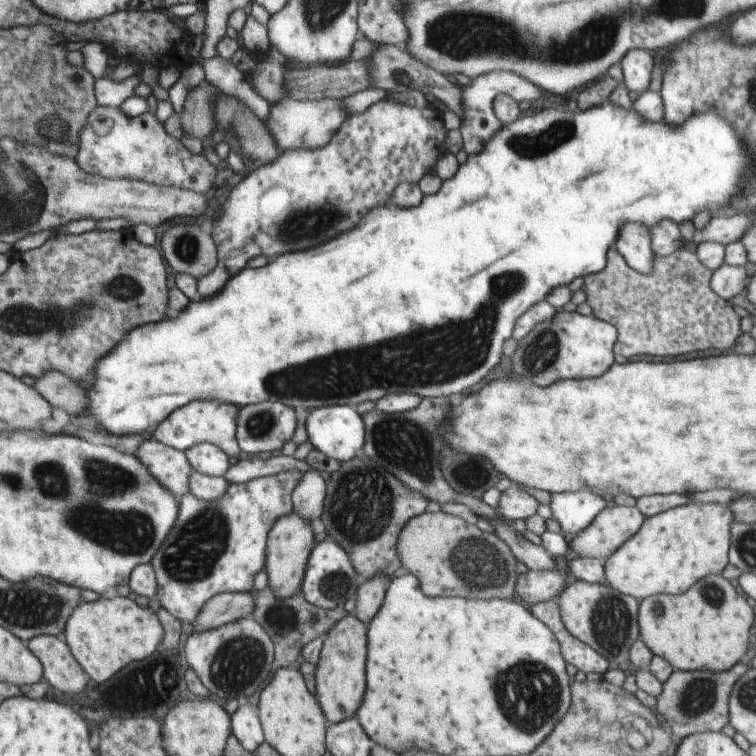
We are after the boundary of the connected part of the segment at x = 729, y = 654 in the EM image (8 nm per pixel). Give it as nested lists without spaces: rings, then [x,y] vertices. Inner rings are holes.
[[[710,575],[681,595],[650,595],[639,601],[639,638],[674,671],[729,671],[744,660],[754,612],[738,587],[722,575]]]

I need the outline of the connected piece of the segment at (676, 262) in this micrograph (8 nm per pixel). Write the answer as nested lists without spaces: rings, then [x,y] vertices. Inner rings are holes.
[[[610,246],[606,266],[596,274],[586,276],[582,290],[586,294],[585,302],[592,308],[593,315],[617,328],[614,354],[620,354],[624,358],[634,358],[634,356],[668,358],[668,356],[684,356],[704,350],[730,350],[734,348],[736,338],[742,334],[741,318],[734,306],[720,298],[710,288],[713,273],[698,260],[695,252],[684,246],[676,249],[671,255],[654,255],[649,273],[636,272],[624,257],[616,252],[616,248]]]

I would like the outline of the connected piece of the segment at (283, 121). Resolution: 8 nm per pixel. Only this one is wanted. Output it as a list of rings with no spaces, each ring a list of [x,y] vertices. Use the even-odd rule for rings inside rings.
[[[290,96],[282,97],[279,101],[269,104],[270,116],[264,121],[265,126],[282,153],[300,149],[326,148],[337,128],[350,116],[340,110],[340,100],[309,101],[293,99]]]

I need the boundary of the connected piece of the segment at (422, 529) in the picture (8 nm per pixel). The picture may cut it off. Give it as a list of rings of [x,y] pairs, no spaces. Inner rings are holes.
[[[438,507],[406,523],[398,537],[397,555],[403,572],[418,579],[424,594],[490,599],[515,599],[517,596],[518,561],[508,545],[494,533],[445,514]]]

